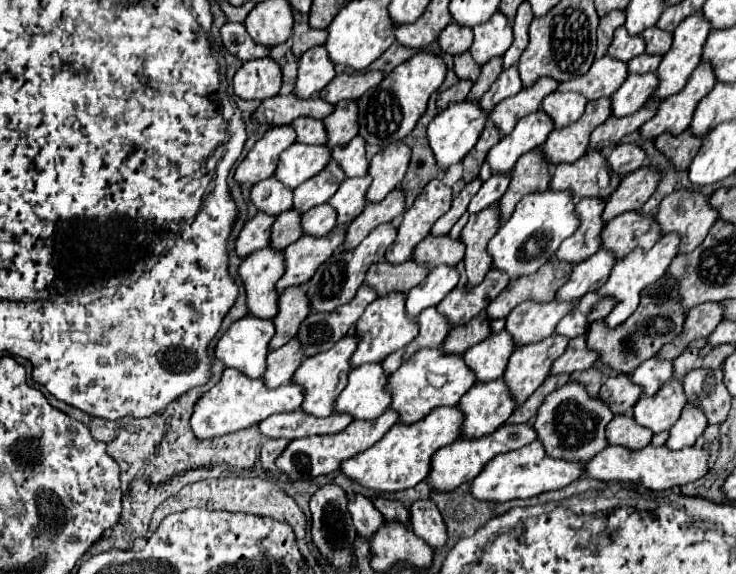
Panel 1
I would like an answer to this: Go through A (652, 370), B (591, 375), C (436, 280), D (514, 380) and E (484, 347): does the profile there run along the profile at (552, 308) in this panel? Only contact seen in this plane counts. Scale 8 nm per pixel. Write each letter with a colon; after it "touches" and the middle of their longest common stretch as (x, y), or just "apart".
A: apart
B: apart
C: apart
D: touches (534, 342)
E: touches (510, 337)

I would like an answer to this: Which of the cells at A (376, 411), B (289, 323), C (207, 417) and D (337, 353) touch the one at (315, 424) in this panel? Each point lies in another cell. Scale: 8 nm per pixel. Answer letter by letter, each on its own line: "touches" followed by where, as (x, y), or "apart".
A: touches (344, 414)
B: apart
C: touches (278, 413)
D: touches (315, 416)

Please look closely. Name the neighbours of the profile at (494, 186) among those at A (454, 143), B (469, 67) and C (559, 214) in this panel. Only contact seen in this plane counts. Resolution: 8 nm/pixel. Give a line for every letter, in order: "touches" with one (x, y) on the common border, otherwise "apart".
A: apart
B: apart
C: apart

